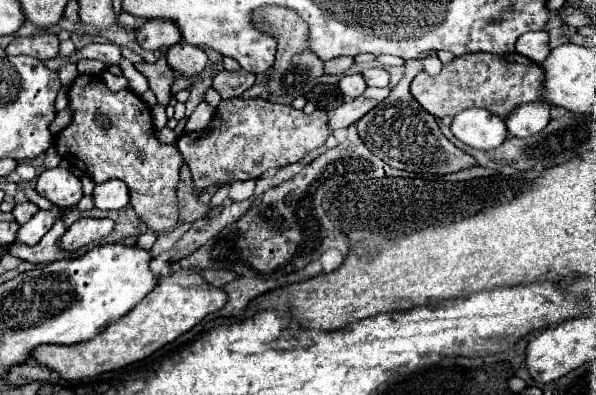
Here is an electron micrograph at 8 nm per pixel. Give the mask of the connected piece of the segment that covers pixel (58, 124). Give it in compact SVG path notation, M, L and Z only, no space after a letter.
M63 110L63 112L59 112L57 116L55 116L55 120L49 124L49 130L51 130L51 134L53 136L57 136L67 124L69 124L69 118L71 118L71 114L69 114L69 110Z

